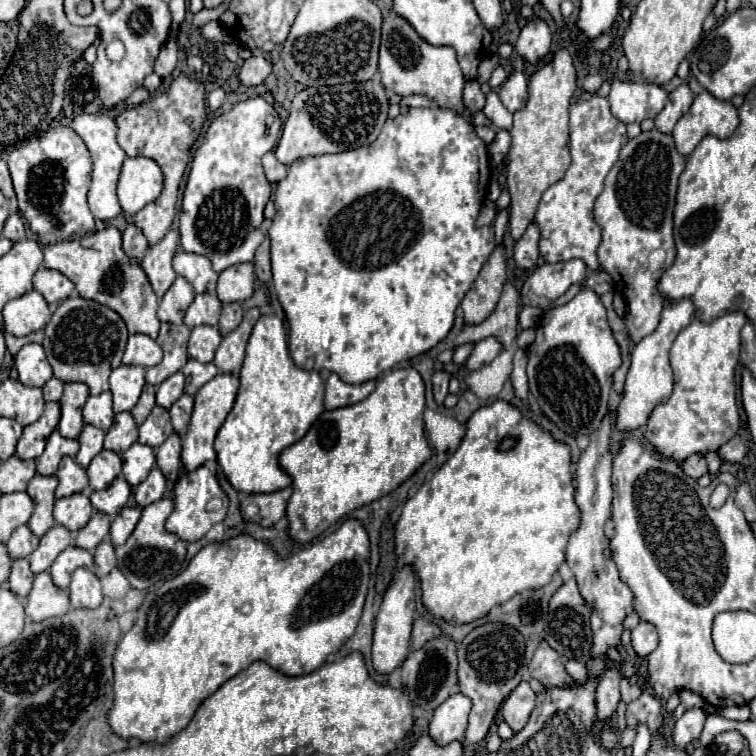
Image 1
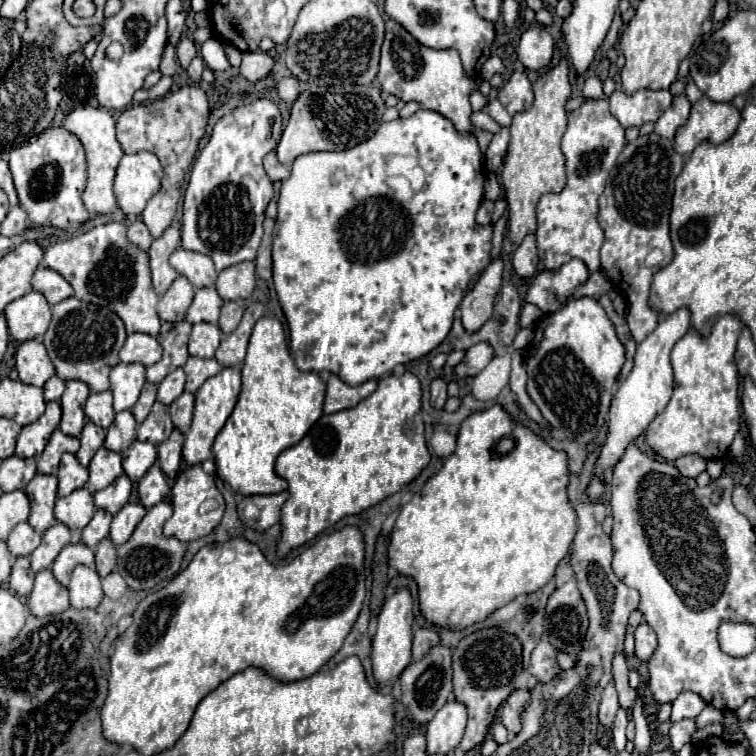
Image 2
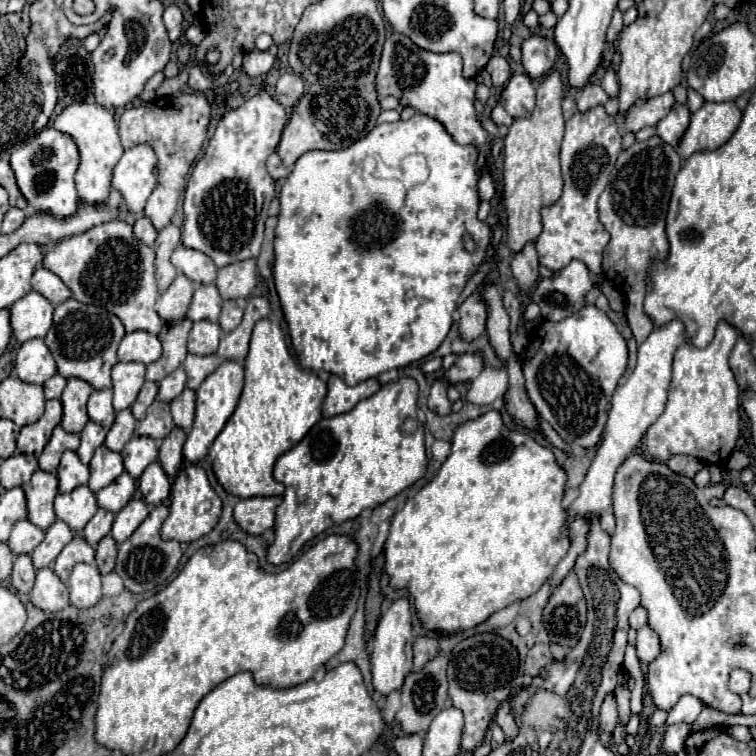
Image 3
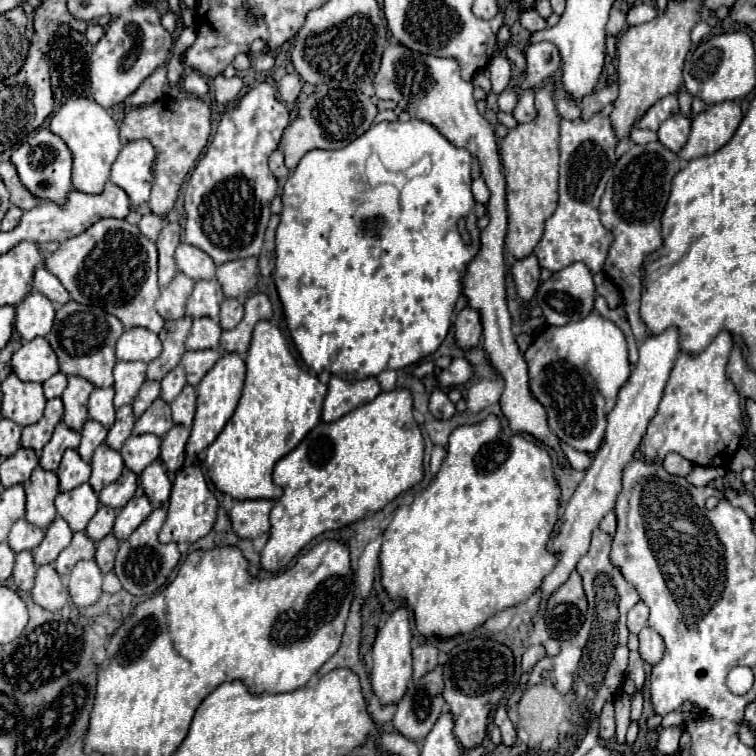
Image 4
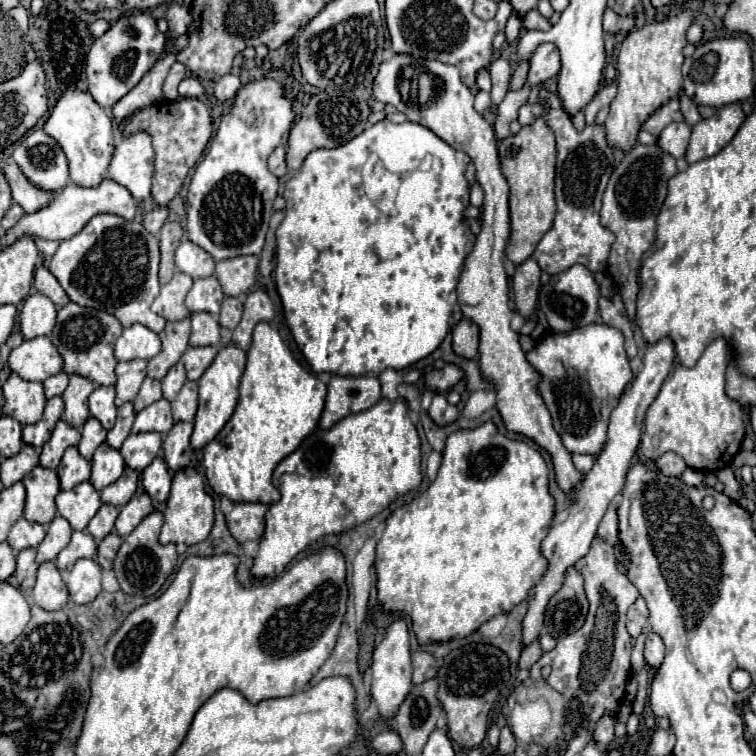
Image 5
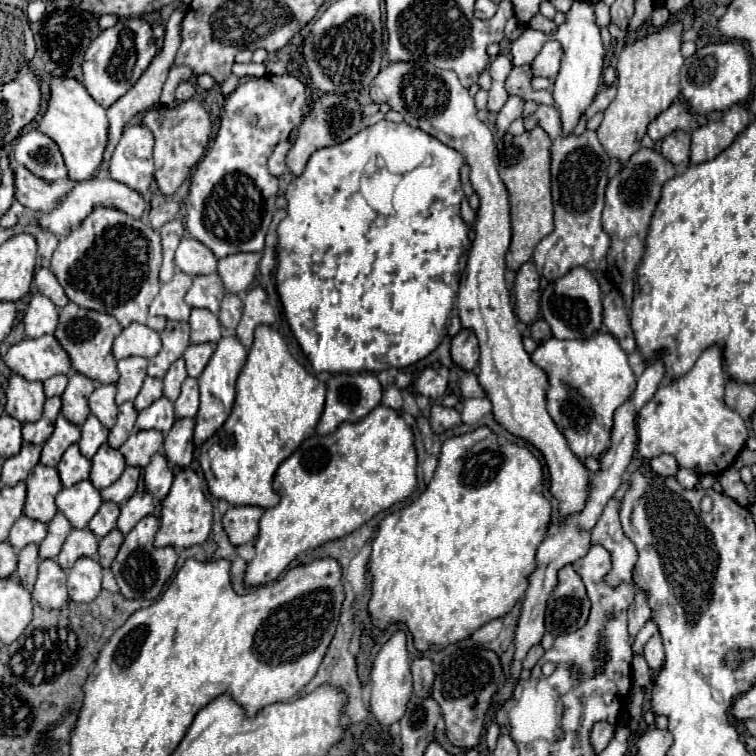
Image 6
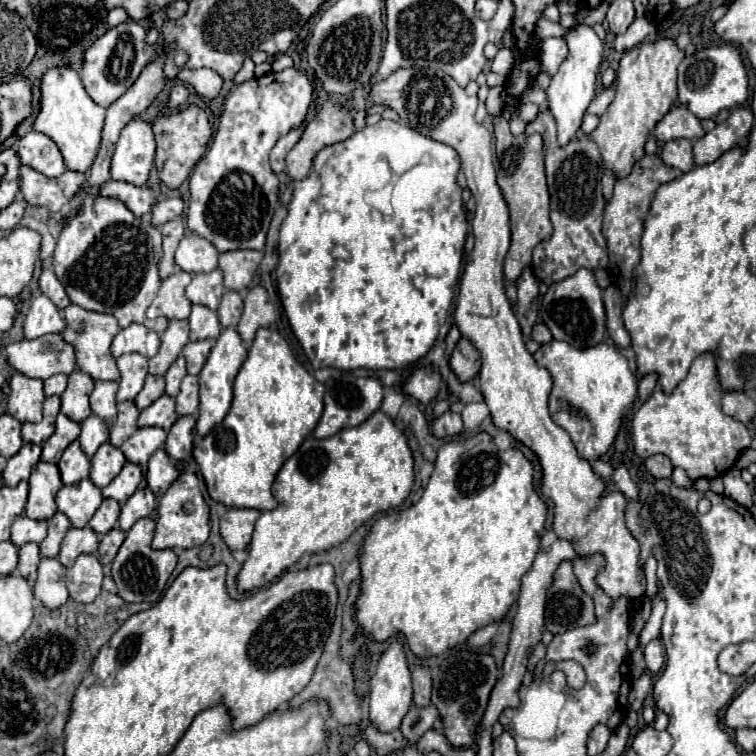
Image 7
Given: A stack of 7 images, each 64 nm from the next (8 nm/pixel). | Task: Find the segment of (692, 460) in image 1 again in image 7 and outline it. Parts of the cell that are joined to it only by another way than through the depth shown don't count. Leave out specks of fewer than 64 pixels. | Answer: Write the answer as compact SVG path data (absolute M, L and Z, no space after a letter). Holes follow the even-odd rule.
M664 454L650 456L644 464L646 464L648 472L650 472L654 478L670 478L670 476L672 476L672 470L674 470L672 462L670 462L668 456L664 456Z

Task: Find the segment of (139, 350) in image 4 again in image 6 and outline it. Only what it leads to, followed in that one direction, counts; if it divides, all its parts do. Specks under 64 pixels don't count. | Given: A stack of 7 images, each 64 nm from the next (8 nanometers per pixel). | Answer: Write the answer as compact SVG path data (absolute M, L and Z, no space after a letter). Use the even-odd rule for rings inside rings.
M130 324L128 328L122 330L122 334L114 340L112 354L116 360L128 358L128 356L142 356L142 358L152 358L160 352L162 342L160 334L154 332L152 328L144 324Z

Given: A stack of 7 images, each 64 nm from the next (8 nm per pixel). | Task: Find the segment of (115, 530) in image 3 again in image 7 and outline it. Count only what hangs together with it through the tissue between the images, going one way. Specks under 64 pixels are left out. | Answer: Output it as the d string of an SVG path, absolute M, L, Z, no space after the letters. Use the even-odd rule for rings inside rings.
M150 488L136 490L124 504L122 504L122 514L118 520L118 526L122 532L128 532L136 520L150 516L156 508L156 498L150 492Z

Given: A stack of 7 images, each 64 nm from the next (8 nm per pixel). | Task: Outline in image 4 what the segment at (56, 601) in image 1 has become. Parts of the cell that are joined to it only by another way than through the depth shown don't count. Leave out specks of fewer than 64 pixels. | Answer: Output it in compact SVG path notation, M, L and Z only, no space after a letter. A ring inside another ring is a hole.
M50 564L38 568L36 584L32 588L32 600L50 612L60 610L68 602L68 588L62 584L58 572Z

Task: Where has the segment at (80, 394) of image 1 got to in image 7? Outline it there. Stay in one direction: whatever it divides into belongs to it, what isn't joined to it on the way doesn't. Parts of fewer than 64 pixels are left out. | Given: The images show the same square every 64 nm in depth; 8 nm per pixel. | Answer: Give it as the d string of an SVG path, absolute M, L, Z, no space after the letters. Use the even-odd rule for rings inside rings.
M74 370L68 376L68 388L60 396L60 400L62 400L62 412L70 420L84 422L92 414L90 404L88 404L88 396L92 388L94 388L94 380L86 372Z

